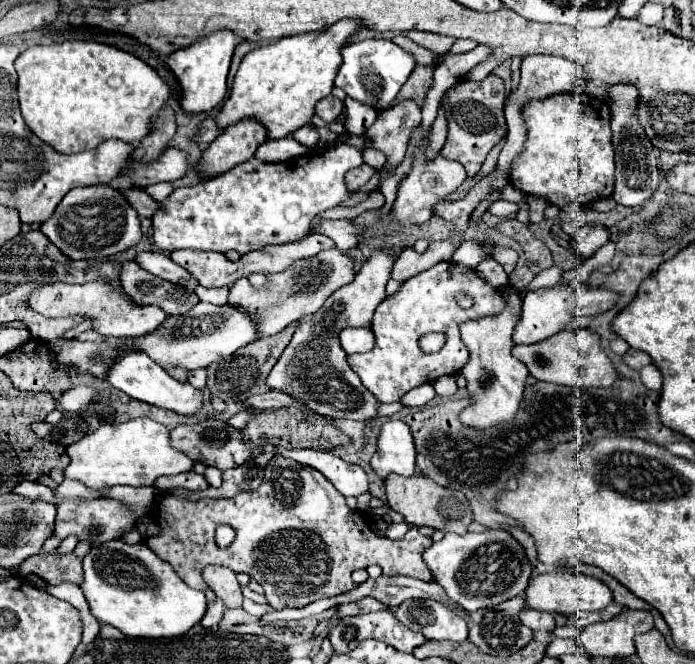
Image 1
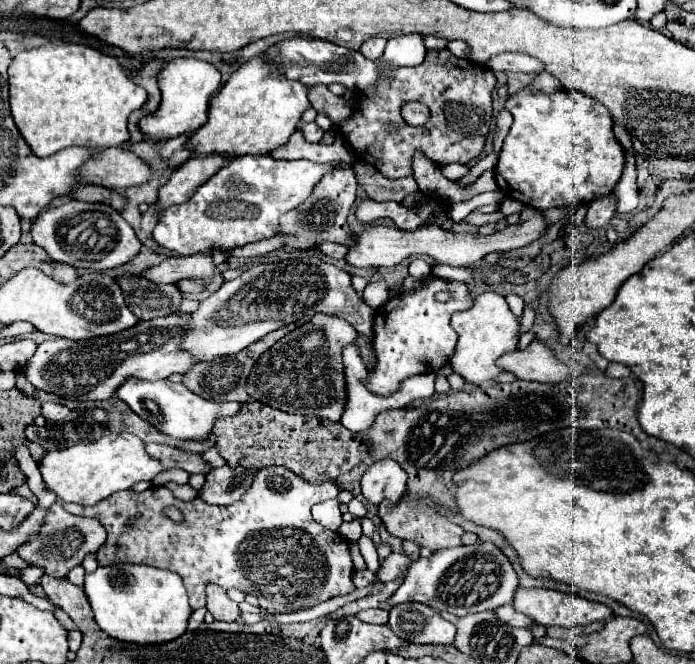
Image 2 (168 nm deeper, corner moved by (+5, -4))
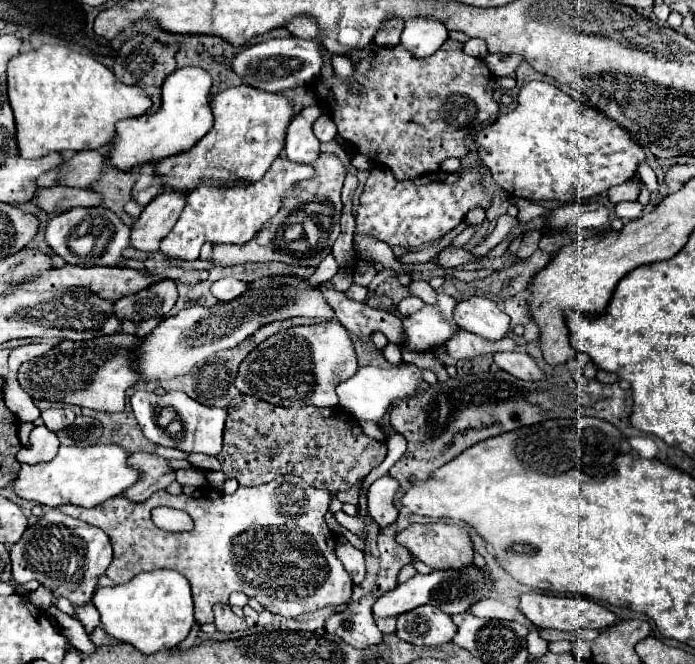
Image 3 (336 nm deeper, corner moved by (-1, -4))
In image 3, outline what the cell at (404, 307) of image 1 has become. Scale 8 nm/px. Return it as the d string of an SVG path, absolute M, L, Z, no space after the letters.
M441 292L437 294L437 304L403 318L403 346L411 352L435 352L435 348L445 346L457 330L453 320L455 306L457 298Z

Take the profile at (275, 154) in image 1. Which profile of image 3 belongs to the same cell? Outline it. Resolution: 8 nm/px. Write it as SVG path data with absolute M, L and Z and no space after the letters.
M317 106L303 108L293 120L287 130L287 144L285 144L285 156L295 164L313 164L321 150L319 140L315 138L311 126L321 116Z

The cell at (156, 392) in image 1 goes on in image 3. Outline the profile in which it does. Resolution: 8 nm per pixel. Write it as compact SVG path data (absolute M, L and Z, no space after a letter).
M137 390L131 396L131 408L139 426L143 428L143 434L159 446L179 448L183 452L203 452L209 456L217 456L221 452L227 408L203 406L181 390L171 390L163 396L147 390Z

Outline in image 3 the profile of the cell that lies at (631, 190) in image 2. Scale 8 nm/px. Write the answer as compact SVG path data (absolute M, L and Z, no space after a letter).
M619 202L615 212L621 220L635 220L643 214L643 206L639 202Z

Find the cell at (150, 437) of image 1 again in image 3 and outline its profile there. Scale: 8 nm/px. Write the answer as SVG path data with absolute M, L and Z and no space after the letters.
M95 444L95 446L61 446L57 456L43 464L23 464L13 488L15 492L25 498L47 506L63 506L63 504L77 504L83 508L93 508L103 504L105 500L125 492L133 486L143 472L129 466L129 452L119 444Z

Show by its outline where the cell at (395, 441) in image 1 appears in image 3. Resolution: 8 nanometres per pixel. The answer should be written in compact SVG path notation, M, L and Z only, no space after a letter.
M383 476L379 480L375 480L369 490L369 516L381 526L389 526L391 522L395 522L399 510L395 508L395 494L399 490L399 482L393 476Z

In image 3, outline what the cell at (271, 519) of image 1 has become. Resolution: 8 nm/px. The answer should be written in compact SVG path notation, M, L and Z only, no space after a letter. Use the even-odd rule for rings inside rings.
M285 474L261 486L239 486L237 492L229 496L217 490L199 490L193 496L173 496L167 490L161 490L145 502L131 502L127 496L115 496L95 508L65 504L59 510L105 530L113 546L113 562L105 574L113 582L127 582L139 572L151 572L157 568L171 568L181 572L189 580L193 590L195 620L197 624L205 624L213 622L213 604L227 602L231 592L243 592L249 598L257 598L257 602L265 610L285 618L295 618L299 614L313 612L323 606L347 604L353 592L353 582L335 554L337 536L329 530L325 522L325 514L329 510L331 500L333 494L329 490L307 486L301 478ZM157 506L185 510L193 518L195 528L191 532L159 530L151 520L151 510Z

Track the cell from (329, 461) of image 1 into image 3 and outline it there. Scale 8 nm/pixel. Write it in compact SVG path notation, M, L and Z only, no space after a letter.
M191 453L188 455L187 460L196 469L202 471L219 471L221 464L216 457L208 456L202 453Z

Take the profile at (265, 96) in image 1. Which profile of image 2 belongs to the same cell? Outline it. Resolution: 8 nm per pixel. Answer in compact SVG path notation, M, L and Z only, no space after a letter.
M255 56L233 72L223 88L211 98L207 124L193 132L183 148L193 150L193 156L223 154L235 158L245 154L271 154L299 128L301 114L309 106L307 86L283 78L263 56Z

